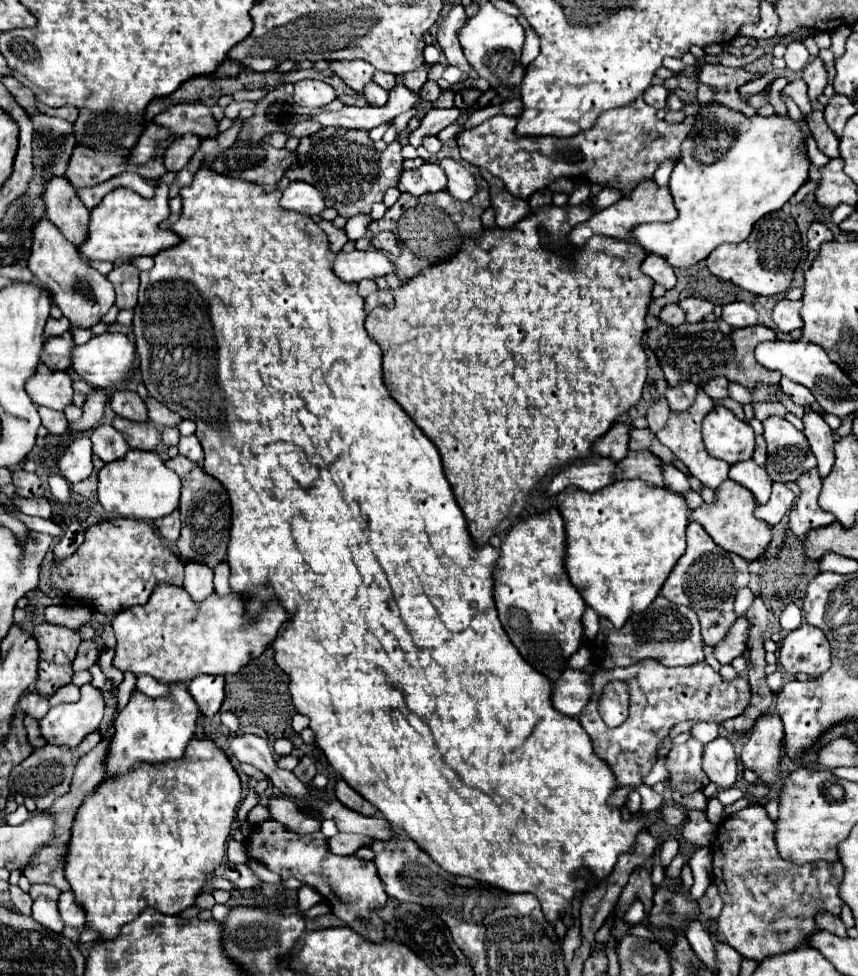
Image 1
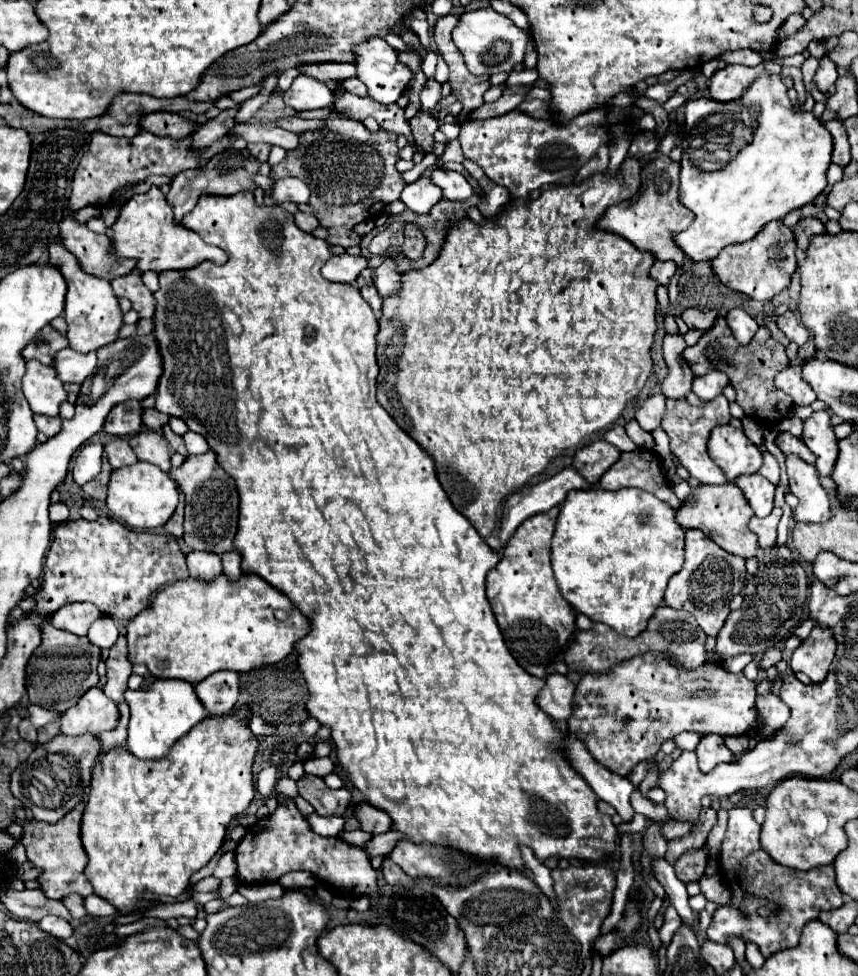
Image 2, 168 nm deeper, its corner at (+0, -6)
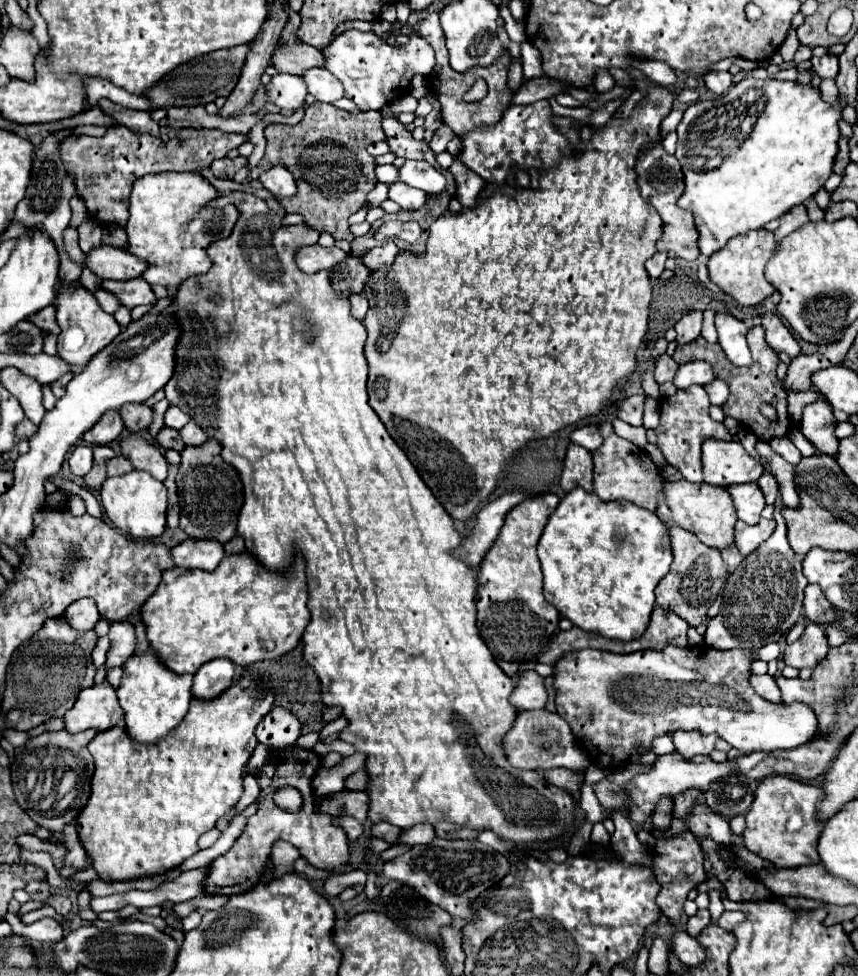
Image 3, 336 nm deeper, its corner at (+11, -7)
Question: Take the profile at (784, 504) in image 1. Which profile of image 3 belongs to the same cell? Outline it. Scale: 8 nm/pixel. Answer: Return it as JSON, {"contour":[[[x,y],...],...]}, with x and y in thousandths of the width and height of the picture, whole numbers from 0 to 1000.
{"contour":[[[886,531],[883,537],[874,539],[865,533],[858,535],[855,539],[855,549],[858,549],[858,561],[872,570],[876,564],[881,564],[890,553],[897,551],[897,547],[902,545],[902,539],[904,535],[902,533],[893,533],[893,531]]]}

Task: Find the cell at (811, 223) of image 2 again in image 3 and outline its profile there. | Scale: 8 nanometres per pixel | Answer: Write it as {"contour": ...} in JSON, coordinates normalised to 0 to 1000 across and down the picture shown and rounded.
{"contour":[[[925,211],[925,215],[916,217],[916,219],[909,223],[909,232],[907,232],[907,236],[902,238],[902,242],[904,242],[904,246],[909,248],[914,242],[923,240],[925,236],[935,234],[937,230],[942,230],[939,211]]]}

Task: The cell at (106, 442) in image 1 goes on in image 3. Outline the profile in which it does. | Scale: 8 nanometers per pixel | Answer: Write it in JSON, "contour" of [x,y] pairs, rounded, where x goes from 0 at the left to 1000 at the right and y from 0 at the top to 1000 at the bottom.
{"contour":[[[145,467],[128,469],[128,473],[124,473],[124,480],[126,480],[126,488],[138,488],[138,486],[147,486],[147,484],[156,482],[154,475]]]}

